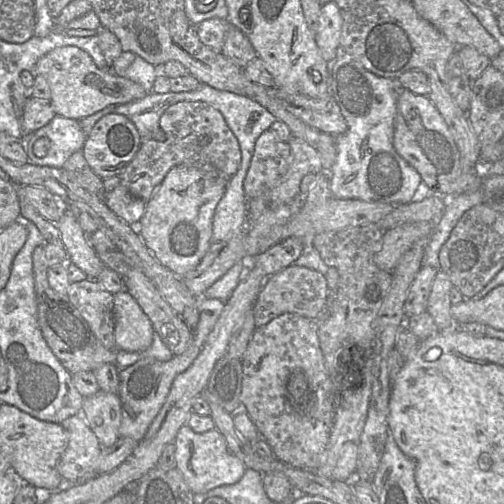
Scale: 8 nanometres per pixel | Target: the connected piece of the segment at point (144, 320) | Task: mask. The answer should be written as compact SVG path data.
M127 291L113 294L116 349L146 350L153 341L154 328L137 301Z

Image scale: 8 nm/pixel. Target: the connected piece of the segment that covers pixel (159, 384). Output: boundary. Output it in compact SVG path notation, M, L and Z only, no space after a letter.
M199 298L197 303L197 309L200 312L199 322L192 332L191 343L184 353L174 355L168 361L144 358L119 371L118 394L121 402L120 437L129 437L138 443L144 438L148 428L162 408L175 377L187 370L198 356L205 340L221 315L224 306L225 301L220 299Z

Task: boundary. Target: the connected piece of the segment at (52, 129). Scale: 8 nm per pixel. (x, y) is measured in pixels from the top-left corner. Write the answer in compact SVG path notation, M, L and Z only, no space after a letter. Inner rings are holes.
M55 115L48 124L23 136L22 140L29 163L61 168L74 152L82 150L86 137L79 120ZM41 137L50 140L50 148L44 157L39 158L33 153L33 144Z

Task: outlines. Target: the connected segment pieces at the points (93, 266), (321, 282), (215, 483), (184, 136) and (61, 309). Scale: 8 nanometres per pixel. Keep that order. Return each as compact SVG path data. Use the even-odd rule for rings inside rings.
M66 209L56 223L67 253L68 261L74 263L86 275L95 280L104 268L87 235L78 221L77 212Z
M293 264L266 278L253 307L256 328L284 313L294 313L317 320L322 314L329 289L324 274L311 268Z
M187 424L183 425L175 439L176 468L181 472L185 483L193 494L205 493L216 487L237 483L246 470L244 463L228 449L225 437L216 428L204 433L194 432Z
M202 101L177 102L162 114L159 126L166 135L165 141L151 139L141 143L120 176L121 184L133 196L149 201L169 170L178 165L211 164L228 178L238 171L241 164L239 142L221 112L210 104Z
M42 245L34 248L32 269L38 325L47 345L65 369L74 375L82 371L94 372L95 369L105 363L115 364L116 351L105 348L68 297L59 295L50 287L47 278L48 266L45 264Z

